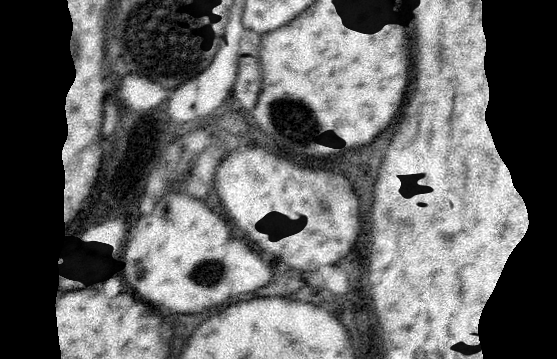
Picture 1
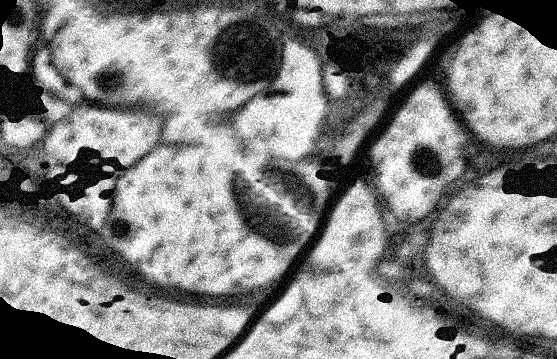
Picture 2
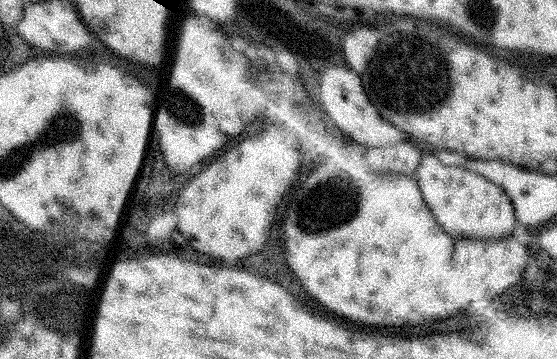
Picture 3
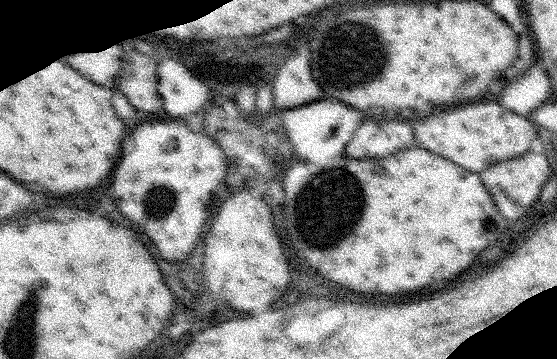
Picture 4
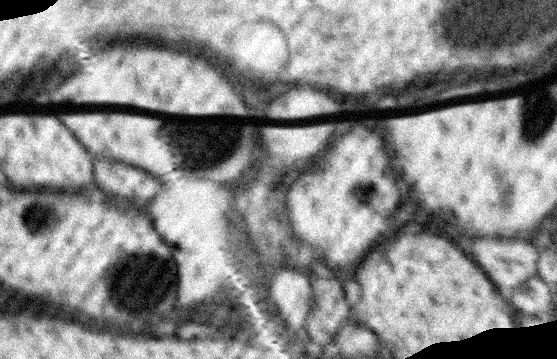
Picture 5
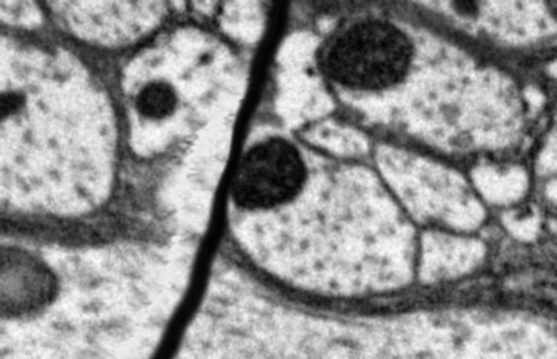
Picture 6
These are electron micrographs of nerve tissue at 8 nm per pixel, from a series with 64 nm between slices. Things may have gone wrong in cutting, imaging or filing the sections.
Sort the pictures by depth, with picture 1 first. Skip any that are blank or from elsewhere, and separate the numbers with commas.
1, 3, 6, 4, 2, 5

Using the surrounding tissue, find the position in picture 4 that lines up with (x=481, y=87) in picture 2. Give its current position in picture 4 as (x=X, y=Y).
(x=98, y=140)

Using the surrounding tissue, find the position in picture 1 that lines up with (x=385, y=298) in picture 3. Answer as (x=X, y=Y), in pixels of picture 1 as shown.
(x=384, y=61)

